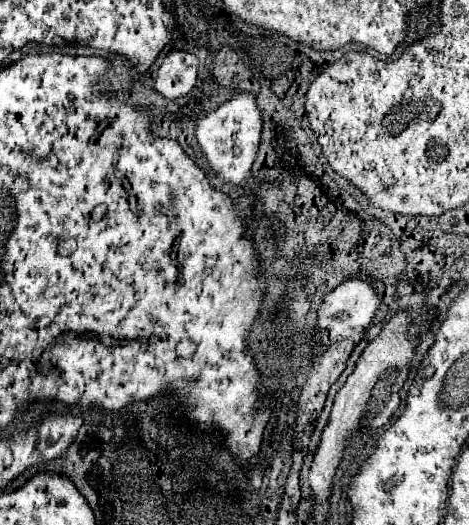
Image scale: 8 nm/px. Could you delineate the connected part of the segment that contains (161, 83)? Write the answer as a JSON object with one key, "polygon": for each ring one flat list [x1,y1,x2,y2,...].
{"polygon":[[174,50,170,52,156,76,154,90,166,98,186,96,198,78,198,58,190,52]]}

